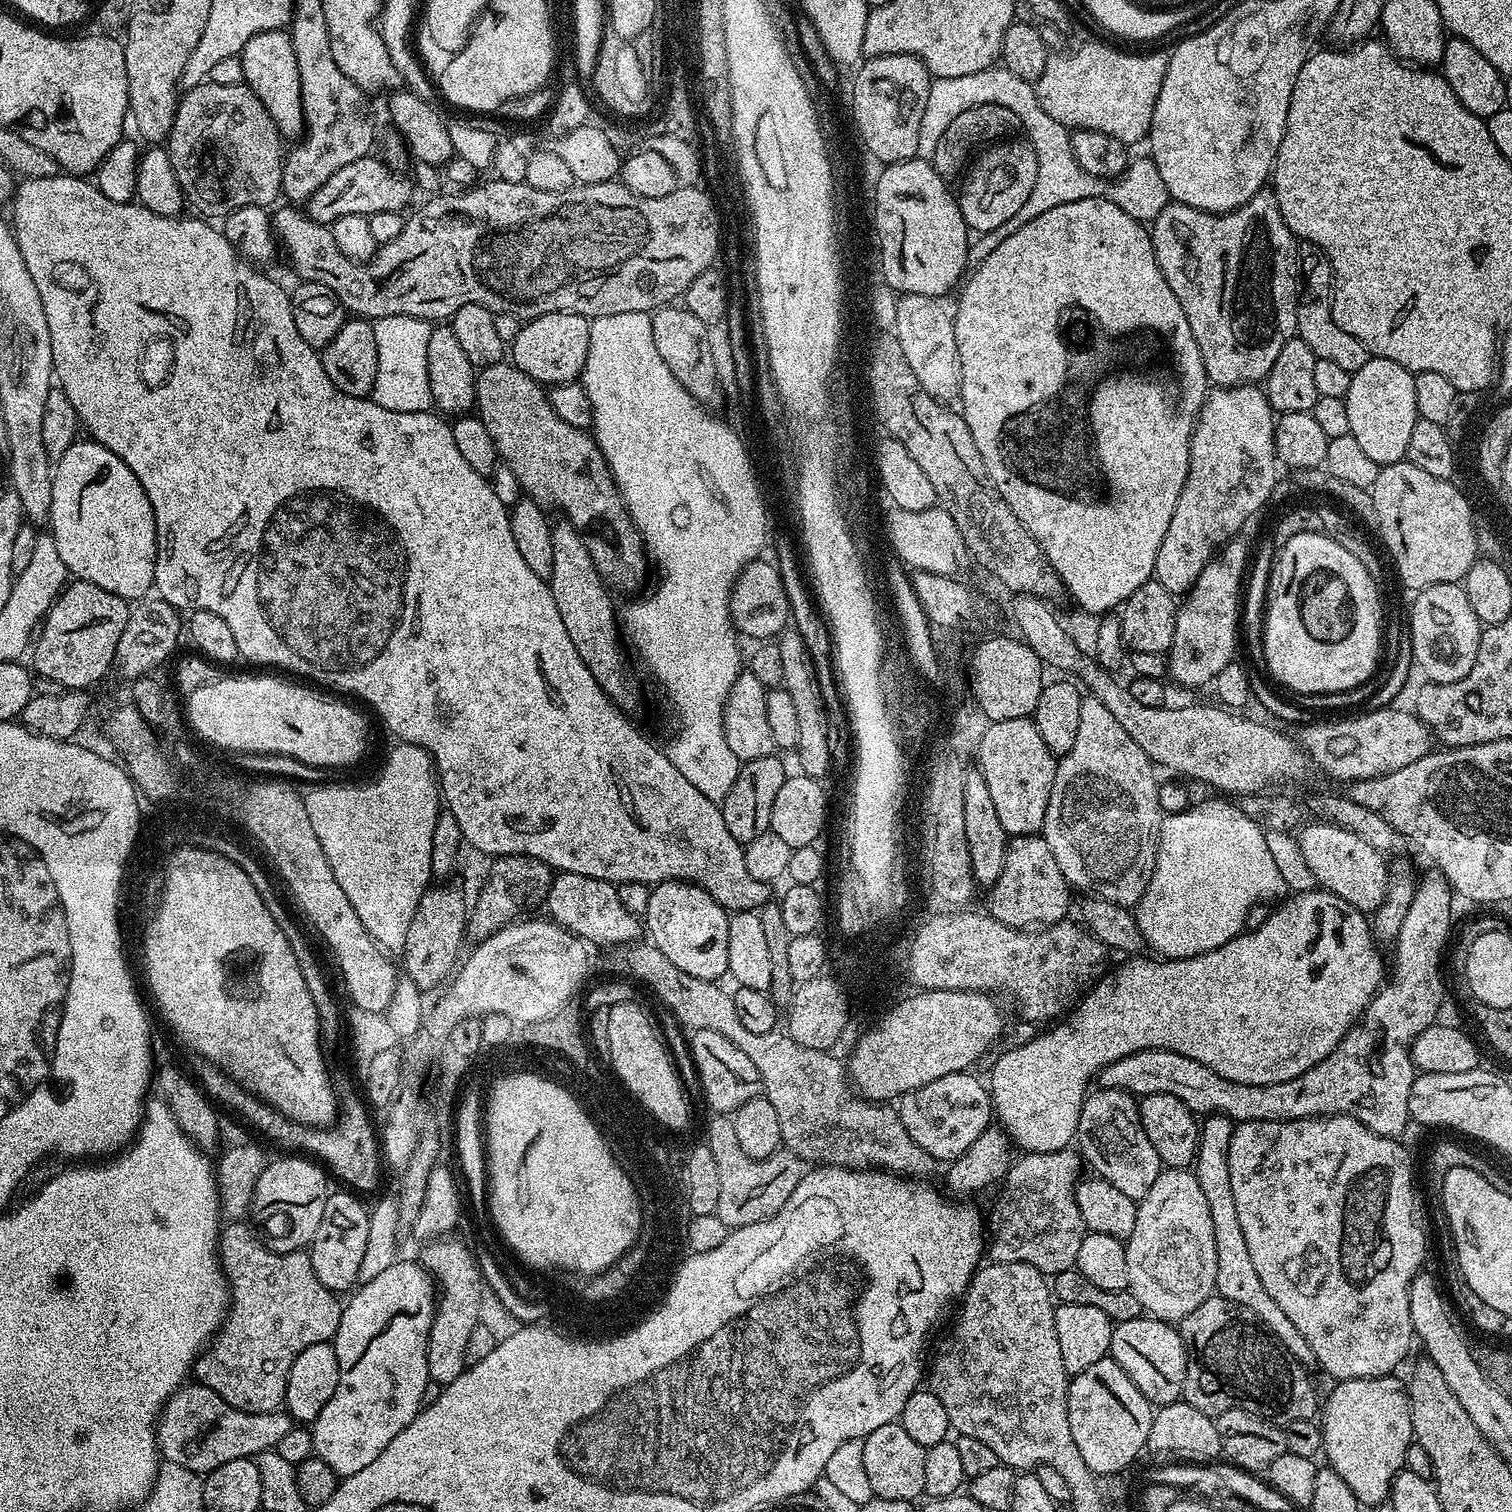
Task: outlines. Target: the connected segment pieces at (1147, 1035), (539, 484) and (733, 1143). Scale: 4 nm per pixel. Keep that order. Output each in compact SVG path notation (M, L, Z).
M1323 890L1315 891L1300 892L1297 896L1295 894L1289 895L1279 906L1273 907L1270 918L1266 918L1266 922L1262 926L1245 930L1230 942L1226 942L1206 954L1198 954L1185 960L1169 960L1167 958L1147 960L1147 955L1144 954L1136 954L1125 959L1128 961L1118 965L1113 972L1112 969L1105 971L1099 982L1081 996L1079 1004L1067 1013L1059 1023L1052 1026L1057 1026L1057 1028L1052 1028L1049 1032L1044 1032L1041 1036L1036 1036L1033 1040L1028 1040L1025 1044L1020 1044L1017 1048L1002 1053L992 1064L990 1091L995 1119L998 1121L999 1127L1007 1132L1009 1141L1017 1149L1020 1147L1021 1153L1057 1152L1069 1147L1076 1140L1082 1106L1090 1092L1088 1083L1091 1080L1093 1083L1094 1078L1099 1077L1100 1072L1106 1066L1110 1066L1110 1062L1118 1062L1118 1058L1126 1058L1130 1054L1142 1050L1150 1050L1151 1048L1170 1050L1174 1054L1194 1058L1194 1062L1202 1062L1202 1066L1210 1066L1210 1070L1214 1070L1214 1074L1222 1074L1222 1078L1226 1078L1230 1082L1242 1082L1254 1086L1266 1086L1274 1082L1293 1080L1298 1078L1298 1074L1310 1070L1310 1066L1326 1059L1336 1049L1338 1042L1342 1042L1344 1035L1351 1028L1356 1027L1360 1017L1368 1009L1368 1003L1372 1001L1373 996L1380 991L1385 983L1386 960L1384 964L1383 958L1380 957L1379 950L1381 951L1381 949L1373 937L1372 925L1365 913L1358 911L1354 906L1350 906L1350 902L1346 902L1338 894Z
M511 362L477 371L474 408L490 438L494 438L497 457L514 470L523 495L538 501L545 510L557 508L564 515L561 517L586 537L590 558L605 585L620 592L642 587L648 568L650 572L650 560L591 431L564 422L555 413L549 393Z
M728 1114L713 1115L707 1121L706 1135L710 1154L714 1154L714 1162L718 1165L719 1193L716 1216L726 1222L729 1230L750 1226L754 1222L762 1222L776 1216L778 1210L786 1206L790 1194L794 1194L794 1186L798 1186L802 1175L800 1157L781 1150L770 1154L770 1158L765 1160L750 1158L750 1154L746 1154L742 1146L738 1146L732 1116Z

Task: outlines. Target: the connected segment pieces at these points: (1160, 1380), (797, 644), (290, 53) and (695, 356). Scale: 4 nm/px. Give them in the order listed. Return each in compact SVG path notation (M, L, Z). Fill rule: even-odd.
M1142 1314L1130 1322L1116 1324L1112 1329L1112 1350L1111 1359L1126 1370L1126 1374L1138 1386L1138 1390L1147 1400L1151 1400L1153 1405L1174 1404L1181 1399L1184 1394L1184 1379L1188 1373L1188 1352L1184 1348L1184 1339L1179 1331L1171 1323L1165 1320L1158 1320L1148 1314Z
M792 626L785 628L775 643L778 646L778 654L782 657L782 687L788 691L790 698L794 698L794 707L798 713L798 742L794 755L800 763L799 771L805 776L824 778L824 775L829 774L832 764L829 743L826 742L827 710L824 708L814 662L802 635Z
M270 30L250 38L250 42L246 42L246 46L239 54L239 64L244 71L243 83L247 84L250 90L254 90L254 94L258 94L262 106L266 106L281 137L299 137L304 131L302 90L298 82L298 62L294 59L294 46L287 31Z
M665 306L651 313L652 341L658 346L658 354L670 366L674 378L694 399L709 402L716 396L716 360L712 357L712 344L708 341L710 325L683 306Z

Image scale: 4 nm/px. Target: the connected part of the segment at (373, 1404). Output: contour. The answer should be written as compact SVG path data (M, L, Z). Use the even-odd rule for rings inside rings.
M397 1259L395 1264L391 1264L389 1268L382 1270L382 1274L370 1278L370 1282L360 1284L351 1293L353 1296L349 1298L348 1304L346 1300L343 1305L334 1341L338 1354L338 1370L340 1371L338 1386L334 1386L334 1394L330 1397L330 1402L326 1402L326 1406L322 1406L322 1414L318 1414L318 1418L311 1421L310 1424L313 1453L318 1458L322 1458L322 1462L326 1462L326 1466L330 1466L330 1470L334 1470L337 1477L343 1478L350 1474L358 1474L358 1470L370 1466L370 1462L374 1462L374 1458L378 1458L378 1454L382 1454L382 1450L386 1450L386 1446L390 1446L390 1442L394 1442L394 1438L398 1438L398 1434L402 1434L402 1430L406 1430L406 1426L410 1426L410 1422L414 1422L414 1418L420 1413L420 1409L425 1407L424 1395L427 1394L428 1388L430 1389L426 1350L428 1349L428 1335L432 1325L434 1301L438 1296L438 1288L432 1277L428 1275L427 1270L424 1269L423 1264L415 1259L412 1260Z

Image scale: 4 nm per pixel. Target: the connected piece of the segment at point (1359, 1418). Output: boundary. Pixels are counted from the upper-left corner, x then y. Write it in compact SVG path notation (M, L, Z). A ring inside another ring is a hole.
M1393 1374L1333 1383L1328 1401L1322 1404L1318 1423L1324 1433L1322 1452L1328 1455L1327 1467L1336 1471L1364 1506L1389 1499L1392 1480L1405 1467L1404 1459L1414 1442L1408 1390L1398 1377Z

